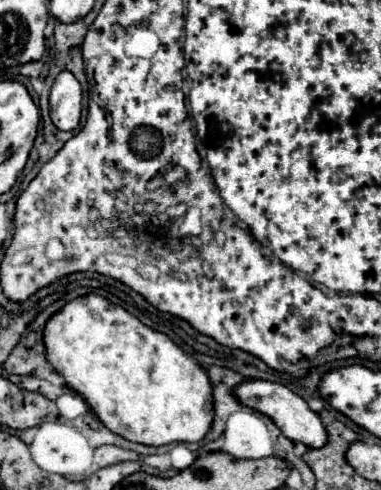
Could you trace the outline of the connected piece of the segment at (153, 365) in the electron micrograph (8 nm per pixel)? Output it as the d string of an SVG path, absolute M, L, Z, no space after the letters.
M89 294L59 310L45 326L45 348L49 350L49 364L67 380L67 386L87 400L109 430L131 442L147 446L201 442L211 430L215 416L213 388L205 368L185 354L167 334L145 326L133 314L103 296Z

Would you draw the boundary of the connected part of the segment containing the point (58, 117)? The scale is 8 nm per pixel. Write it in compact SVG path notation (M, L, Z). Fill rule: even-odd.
M63 70L51 88L49 96L51 120L59 130L73 130L81 118L81 84L73 74Z

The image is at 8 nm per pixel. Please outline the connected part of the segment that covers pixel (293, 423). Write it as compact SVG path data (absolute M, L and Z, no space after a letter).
M253 380L253 382L243 382L235 388L235 396L249 408L269 416L279 430L293 442L301 442L309 448L323 448L329 442L329 434L319 418L317 412L313 412L307 402L297 396L295 392L291 392L287 386L277 384L277 382L265 382L265 380Z

